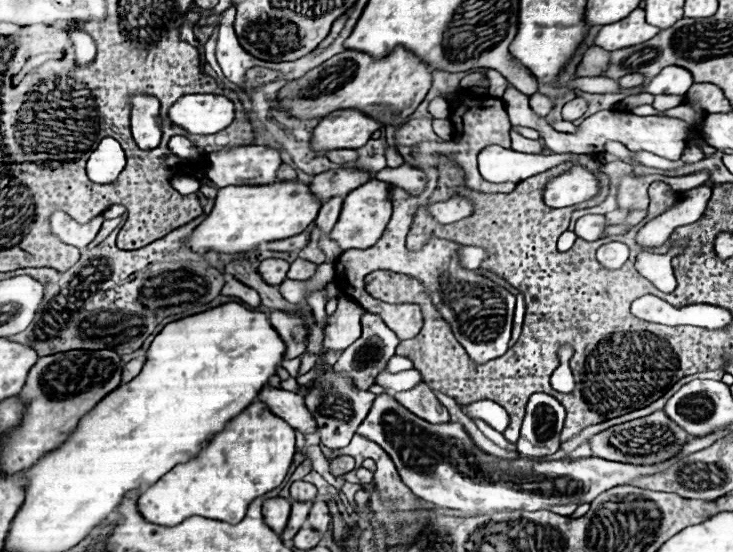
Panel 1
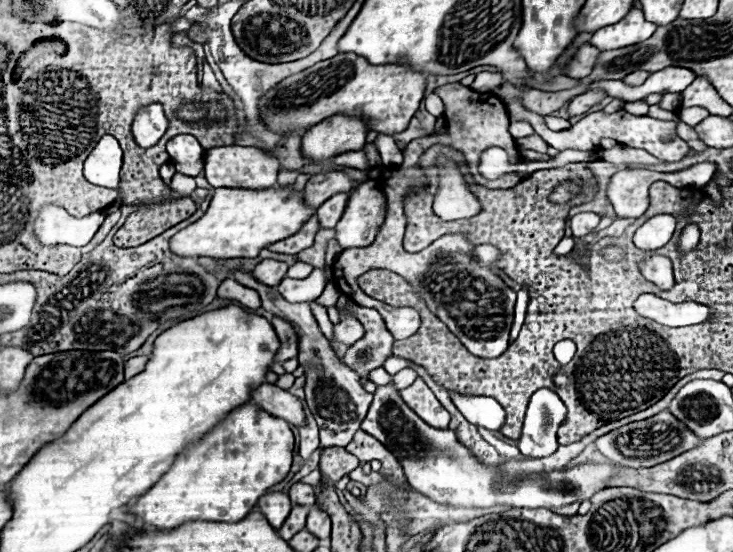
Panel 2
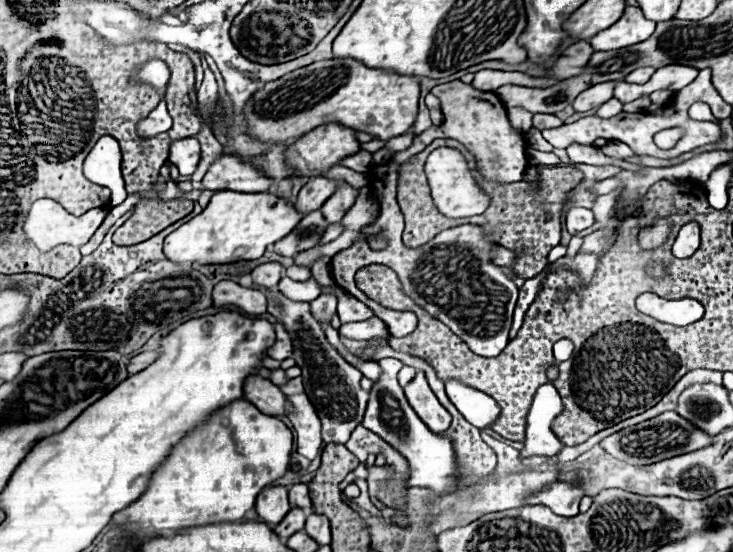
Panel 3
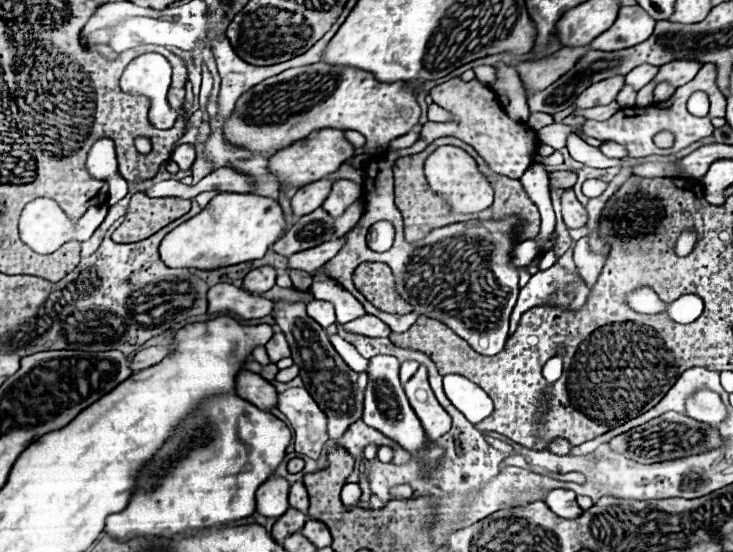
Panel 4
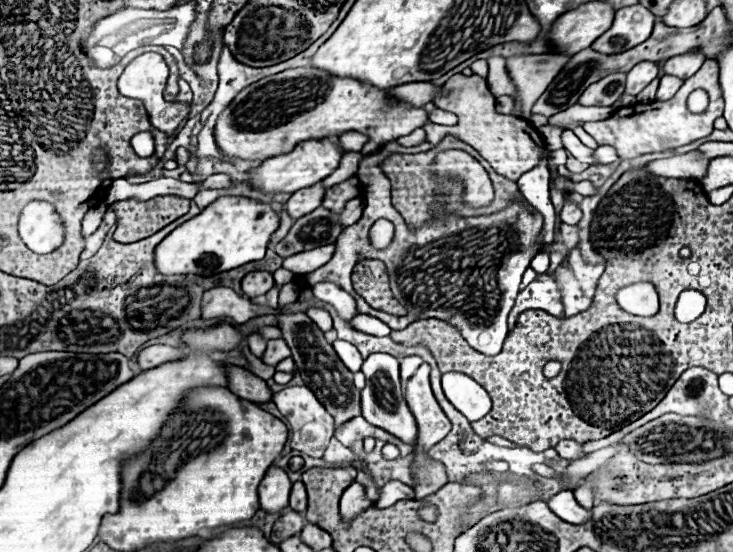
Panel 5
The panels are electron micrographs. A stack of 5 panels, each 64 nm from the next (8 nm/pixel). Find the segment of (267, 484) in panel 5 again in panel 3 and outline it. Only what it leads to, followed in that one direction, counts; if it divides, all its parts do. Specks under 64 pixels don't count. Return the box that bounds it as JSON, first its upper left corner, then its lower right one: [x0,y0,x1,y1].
[256,486,290,524]

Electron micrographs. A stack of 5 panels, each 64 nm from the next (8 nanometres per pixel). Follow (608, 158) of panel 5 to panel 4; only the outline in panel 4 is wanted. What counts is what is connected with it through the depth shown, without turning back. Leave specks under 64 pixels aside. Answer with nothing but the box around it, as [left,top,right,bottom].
[600,142,626,158]

